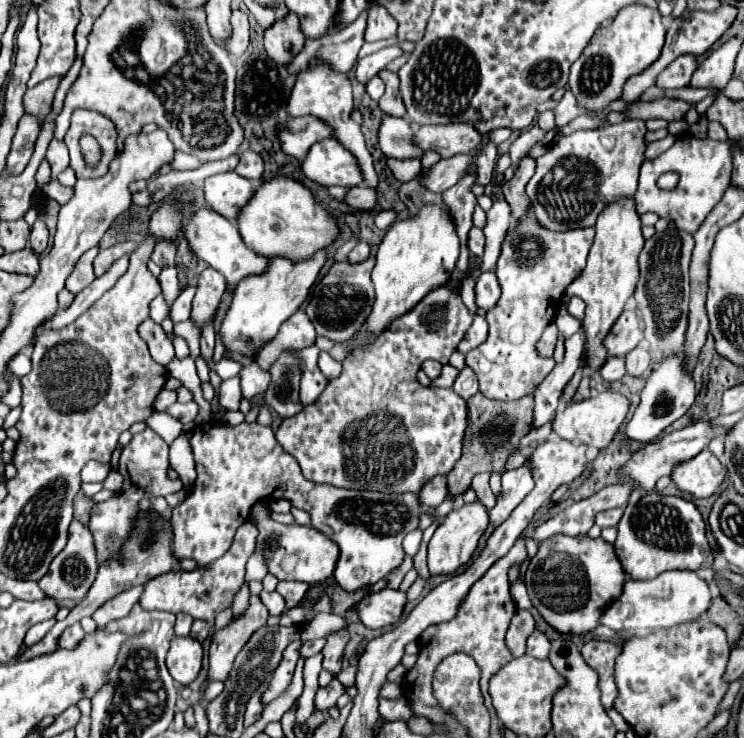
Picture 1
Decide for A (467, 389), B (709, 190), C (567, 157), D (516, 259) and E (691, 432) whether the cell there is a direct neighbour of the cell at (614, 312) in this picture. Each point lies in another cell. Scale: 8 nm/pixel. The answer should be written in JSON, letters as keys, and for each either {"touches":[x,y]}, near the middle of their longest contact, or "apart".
{"A":"apart","B":{"touches":[635,205]},"C":{"touches":[608,204]},"D":{"touches":[583,267]},"E":"apart"}

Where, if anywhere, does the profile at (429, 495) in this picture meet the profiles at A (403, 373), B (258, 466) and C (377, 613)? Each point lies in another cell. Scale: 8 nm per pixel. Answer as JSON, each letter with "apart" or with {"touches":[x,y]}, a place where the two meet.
{"A":{"touches":[430,480]},"B":{"touches":[419,503]},"C":"apart"}

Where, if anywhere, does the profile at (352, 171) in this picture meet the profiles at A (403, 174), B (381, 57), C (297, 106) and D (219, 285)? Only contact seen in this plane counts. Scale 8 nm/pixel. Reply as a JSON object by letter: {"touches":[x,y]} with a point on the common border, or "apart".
{"A":"apart","B":"apart","C":{"touches":[354,155]},"D":"apart"}

